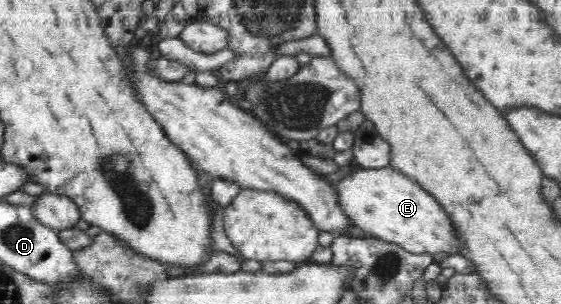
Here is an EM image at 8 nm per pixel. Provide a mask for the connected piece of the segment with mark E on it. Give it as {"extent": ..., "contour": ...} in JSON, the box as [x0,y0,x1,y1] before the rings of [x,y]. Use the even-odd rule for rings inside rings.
{"extent":[336,166,461,256],"contour":[[[392,166],[377,169],[360,168],[360,170],[348,174],[346,178],[342,178],[336,184],[336,197],[339,208],[349,218],[349,222],[362,228],[372,237],[396,243],[404,250],[414,254],[430,253],[432,256],[438,252],[444,252],[448,256],[461,254],[459,238],[441,204],[429,191],[424,190],[416,181],[395,170]]]}

